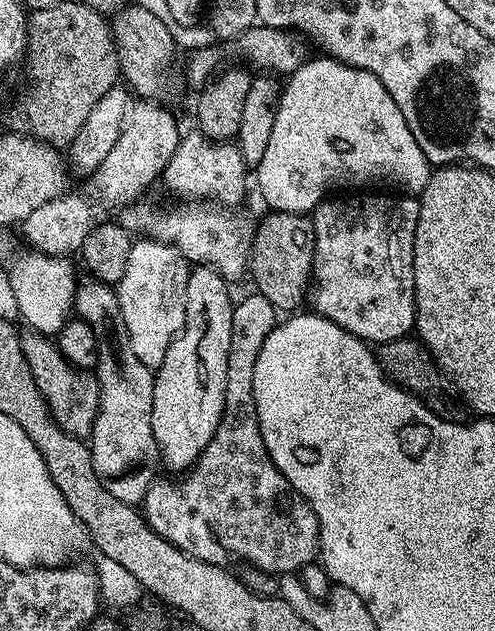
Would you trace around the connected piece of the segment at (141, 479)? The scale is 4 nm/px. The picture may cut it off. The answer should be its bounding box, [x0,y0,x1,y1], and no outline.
[74,277,160,504]

